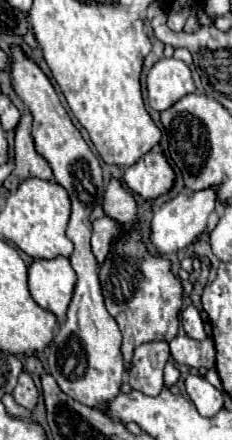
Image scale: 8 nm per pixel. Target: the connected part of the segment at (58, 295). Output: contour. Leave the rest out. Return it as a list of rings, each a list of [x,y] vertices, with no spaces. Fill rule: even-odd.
[[[69,258],[35,260],[29,266],[29,288],[33,300],[47,312],[55,314],[59,322],[65,320],[69,300],[73,296],[77,276]]]

